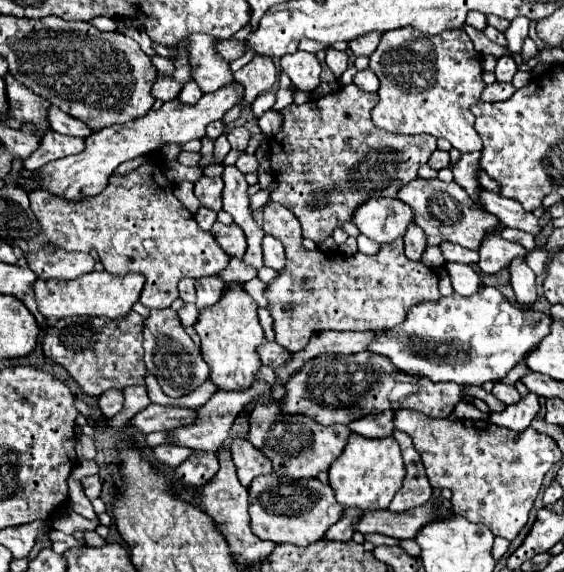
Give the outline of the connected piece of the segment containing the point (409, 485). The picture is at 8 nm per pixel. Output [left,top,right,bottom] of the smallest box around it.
[388,432,432,512]

